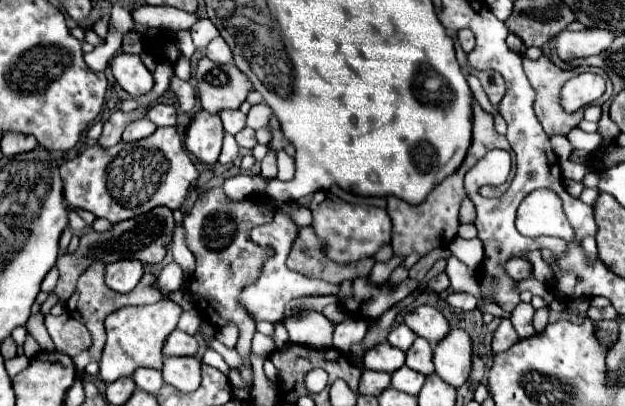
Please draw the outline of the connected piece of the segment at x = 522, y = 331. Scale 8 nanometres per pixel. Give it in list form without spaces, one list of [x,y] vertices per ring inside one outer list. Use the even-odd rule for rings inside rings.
[[[519,303],[513,313],[511,313],[511,323],[517,331],[517,335],[523,339],[523,337],[531,337],[535,335],[535,329],[531,325],[531,319],[533,319],[533,313],[535,309],[529,305],[529,303]]]

